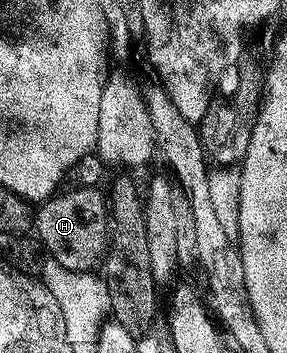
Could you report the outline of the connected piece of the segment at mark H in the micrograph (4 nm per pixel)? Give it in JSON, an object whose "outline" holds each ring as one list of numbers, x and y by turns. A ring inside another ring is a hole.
{"outline":[[80,186,75,189,64,196,58,194,41,203,35,211,32,226,39,236,37,239,41,247,62,268,74,272,93,273,101,267,107,253,106,198,96,188]]}

